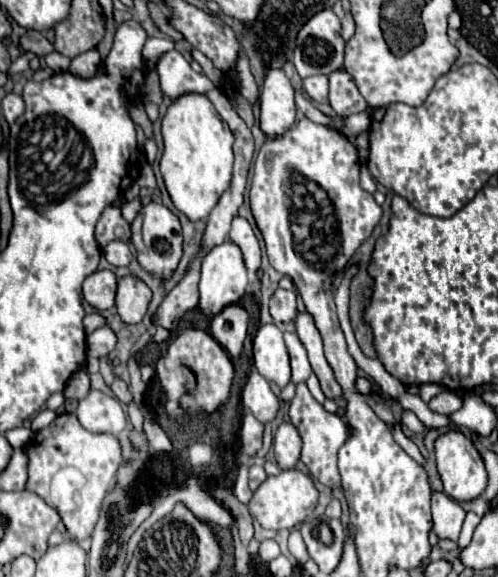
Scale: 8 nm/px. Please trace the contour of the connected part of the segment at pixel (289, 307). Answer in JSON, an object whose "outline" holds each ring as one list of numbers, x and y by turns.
{"outline":[[277,289,271,297,269,303,269,311,271,317,275,321,275,325,285,325,291,323,297,315,297,303,295,303,295,291,285,291,285,289]]}

